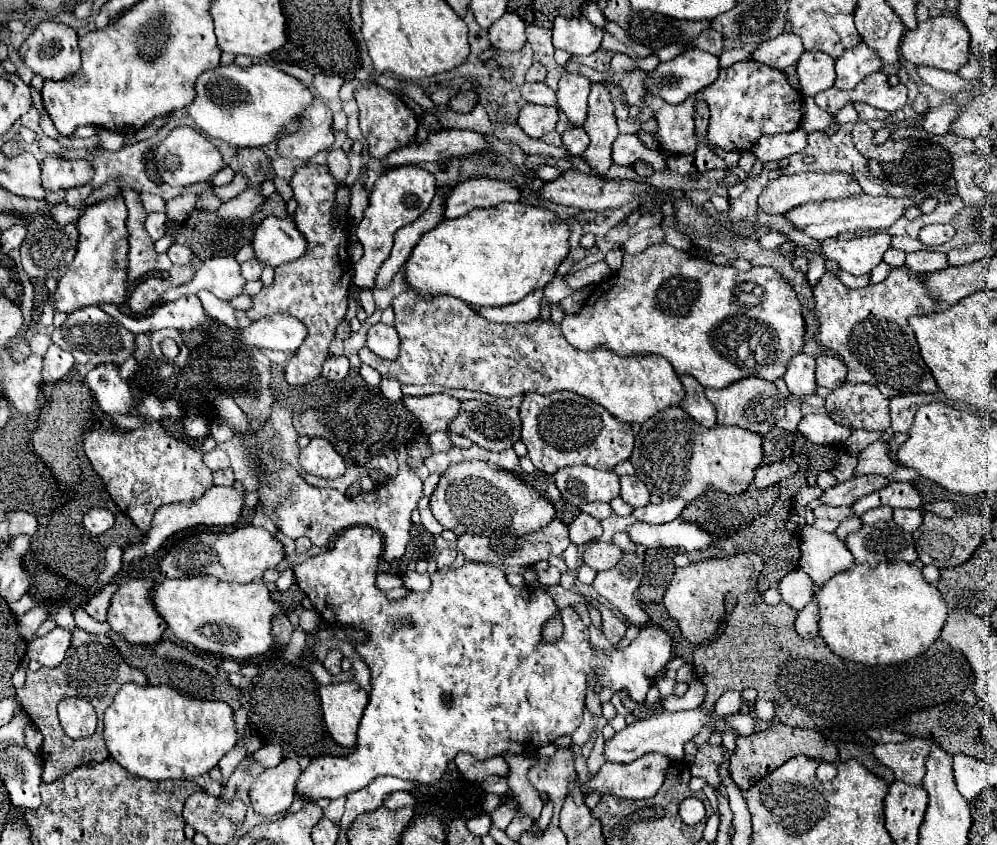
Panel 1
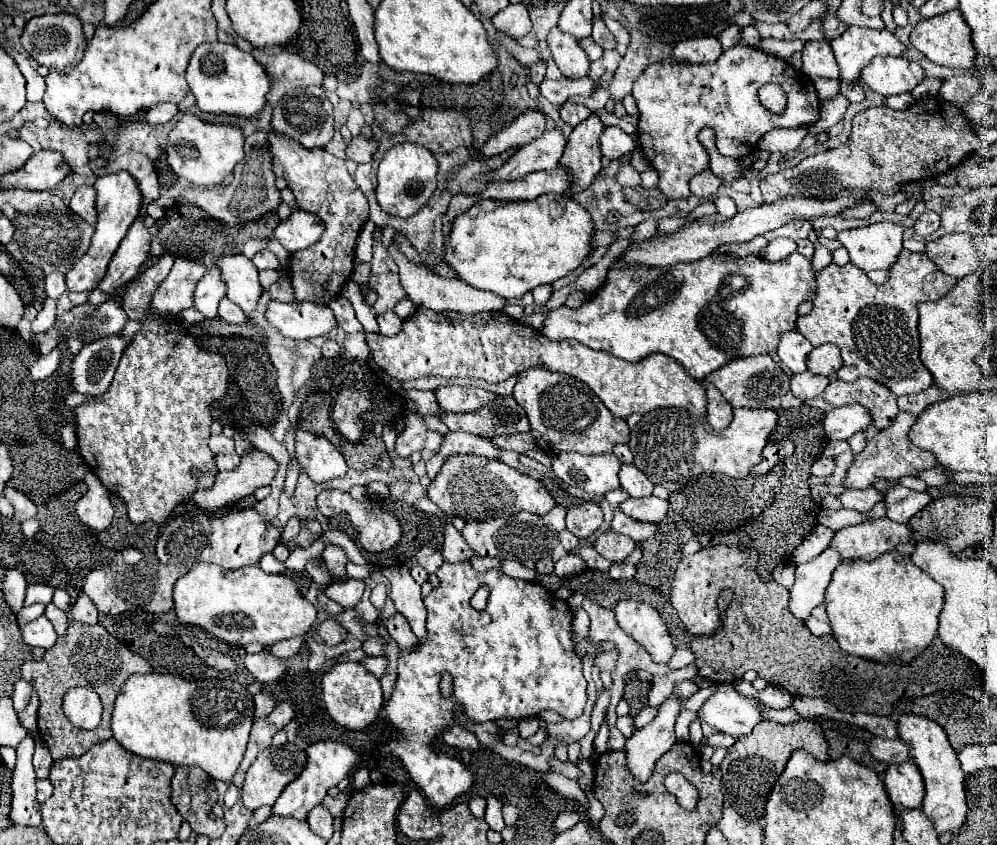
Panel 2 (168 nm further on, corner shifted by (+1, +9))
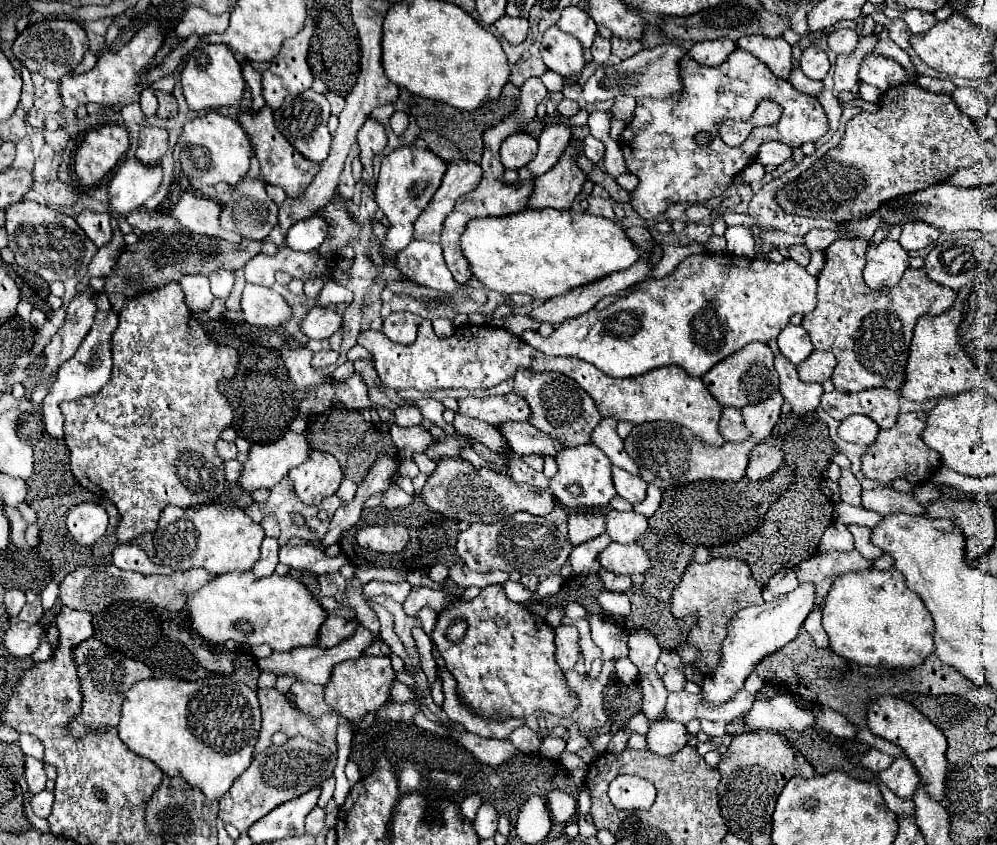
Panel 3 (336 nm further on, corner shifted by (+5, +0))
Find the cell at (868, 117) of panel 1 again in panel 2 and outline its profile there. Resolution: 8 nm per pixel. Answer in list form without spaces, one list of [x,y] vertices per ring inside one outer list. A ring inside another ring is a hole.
[[[842,83],[840,93],[842,93],[842,95],[846,93],[846,97],[848,97],[850,103],[856,103],[856,101],[862,101],[862,99],[864,99],[864,91],[862,91],[862,87],[860,87],[858,83],[848,83],[848,85]]]

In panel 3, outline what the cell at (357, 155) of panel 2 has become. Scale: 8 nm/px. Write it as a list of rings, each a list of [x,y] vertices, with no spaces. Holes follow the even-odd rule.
[[[368,118],[364,126],[358,132],[358,148],[360,148],[360,162],[362,162],[362,180],[374,188],[374,178],[372,178],[372,160],[376,154],[380,154],[386,146],[386,134],[384,126],[378,124],[374,118]]]

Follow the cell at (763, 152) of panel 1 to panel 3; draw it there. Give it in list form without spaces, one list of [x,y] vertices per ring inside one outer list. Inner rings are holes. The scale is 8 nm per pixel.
[[[778,140],[762,144],[758,150],[758,162],[762,162],[764,166],[768,166],[768,164],[782,166],[790,158],[792,158],[792,148],[784,142],[778,142]]]

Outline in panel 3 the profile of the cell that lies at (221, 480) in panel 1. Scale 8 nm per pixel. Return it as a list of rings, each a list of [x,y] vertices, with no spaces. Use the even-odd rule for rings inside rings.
[[[238,460],[224,462],[224,476],[226,476],[228,482],[236,482],[238,476],[240,476],[240,470],[242,470],[242,464]]]

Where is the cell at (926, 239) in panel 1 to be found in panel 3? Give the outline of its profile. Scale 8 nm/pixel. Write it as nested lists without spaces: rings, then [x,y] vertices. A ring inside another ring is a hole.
[[[908,220],[904,224],[904,230],[902,230],[902,236],[900,236],[900,244],[904,250],[912,252],[912,250],[920,250],[920,248],[926,248],[928,244],[936,242],[940,236],[940,230],[926,224],[926,222],[918,222],[918,220]]]

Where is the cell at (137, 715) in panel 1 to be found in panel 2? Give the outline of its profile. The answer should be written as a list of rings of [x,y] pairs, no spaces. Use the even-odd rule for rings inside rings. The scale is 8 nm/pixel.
[[[148,673],[132,675],[124,683],[112,713],[112,731],[114,739],[130,753],[172,765],[198,765],[212,779],[228,783],[244,757],[252,721],[254,697],[238,681],[188,681]]]

